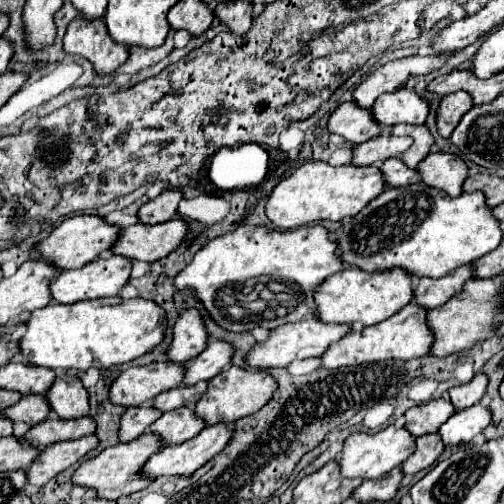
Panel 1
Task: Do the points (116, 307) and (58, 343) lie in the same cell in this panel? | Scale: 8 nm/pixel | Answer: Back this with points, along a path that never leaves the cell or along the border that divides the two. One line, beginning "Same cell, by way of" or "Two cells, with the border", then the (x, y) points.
Same cell, by way of (85, 320)

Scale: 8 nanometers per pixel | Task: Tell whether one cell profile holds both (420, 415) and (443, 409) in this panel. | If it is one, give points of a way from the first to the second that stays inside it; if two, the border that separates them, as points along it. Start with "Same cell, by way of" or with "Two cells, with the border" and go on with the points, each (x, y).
Same cell, by way of (430, 409)

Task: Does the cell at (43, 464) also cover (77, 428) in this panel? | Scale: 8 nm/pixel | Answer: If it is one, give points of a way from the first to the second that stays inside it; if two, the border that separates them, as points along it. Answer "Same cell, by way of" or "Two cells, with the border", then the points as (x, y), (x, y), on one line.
Two cells, with the border (40, 451), (51, 444), (55, 444), (55, 442), (76, 440), (77, 438), (83, 438), (83, 436), (90, 436), (95, 433)

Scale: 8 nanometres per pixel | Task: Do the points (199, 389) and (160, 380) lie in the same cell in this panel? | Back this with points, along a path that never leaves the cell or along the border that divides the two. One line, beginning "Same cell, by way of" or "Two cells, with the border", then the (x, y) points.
Two cells, with the border (150, 404), (159, 394), (162, 394), (163, 392), (167, 392), (167, 390), (172, 390), (173, 388), (182, 385)

